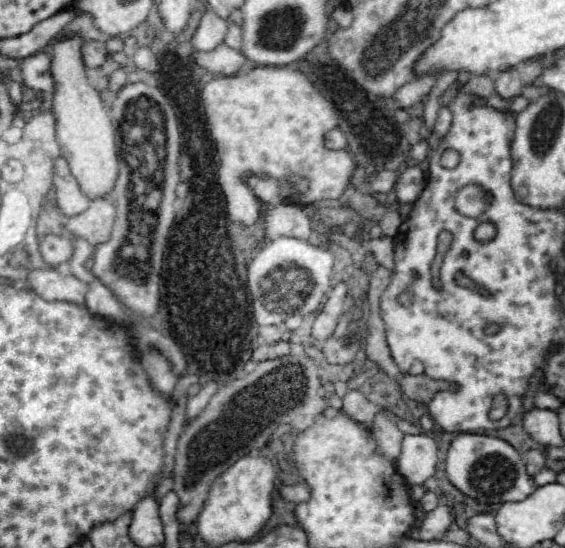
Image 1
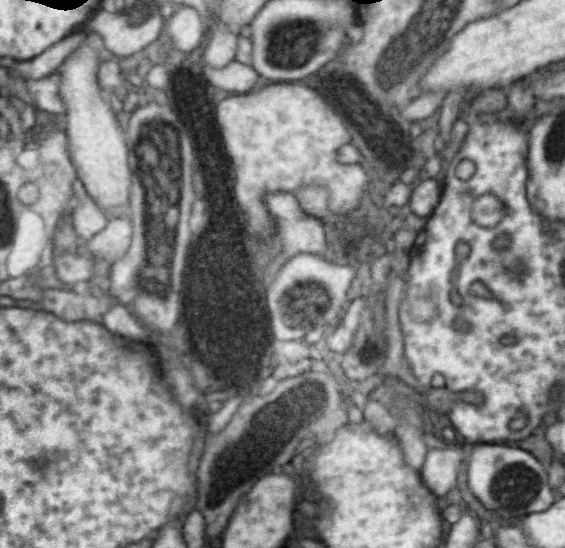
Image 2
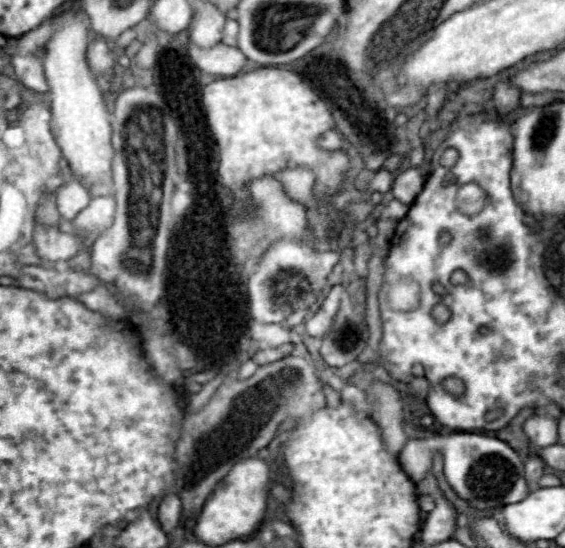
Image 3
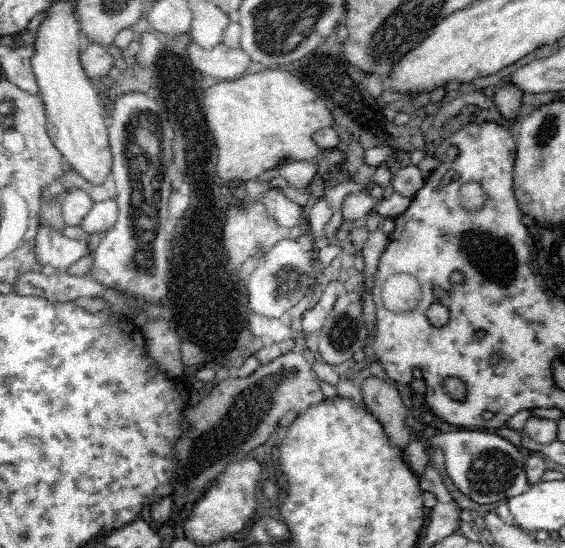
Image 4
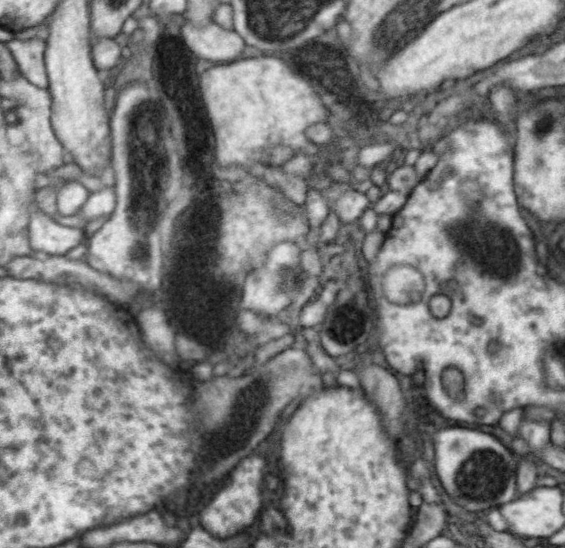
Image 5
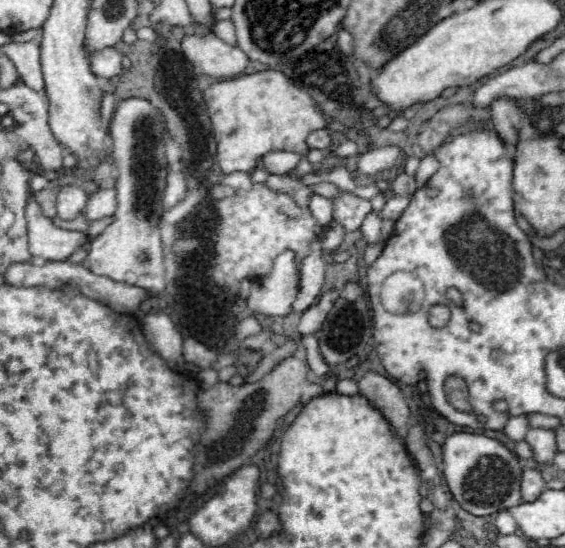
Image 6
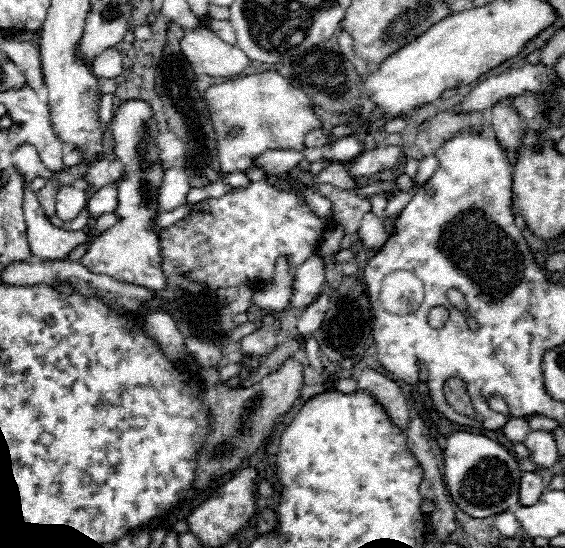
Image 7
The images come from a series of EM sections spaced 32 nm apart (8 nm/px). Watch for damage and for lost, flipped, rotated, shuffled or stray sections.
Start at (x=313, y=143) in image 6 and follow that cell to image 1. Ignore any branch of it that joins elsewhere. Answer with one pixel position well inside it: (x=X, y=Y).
(x=336, y=140)

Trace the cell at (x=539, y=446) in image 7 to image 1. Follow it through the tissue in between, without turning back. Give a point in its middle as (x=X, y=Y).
(x=543, y=425)

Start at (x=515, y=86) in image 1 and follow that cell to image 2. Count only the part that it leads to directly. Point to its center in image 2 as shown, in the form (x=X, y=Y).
(x=522, y=98)

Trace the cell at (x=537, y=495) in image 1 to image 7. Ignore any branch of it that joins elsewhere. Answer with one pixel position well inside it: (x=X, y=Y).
(x=550, y=518)

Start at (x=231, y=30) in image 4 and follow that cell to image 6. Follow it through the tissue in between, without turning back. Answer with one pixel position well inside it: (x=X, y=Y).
(x=224, y=29)

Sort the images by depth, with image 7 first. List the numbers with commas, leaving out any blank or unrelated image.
7, 6, 5, 4, 3, 2, 1

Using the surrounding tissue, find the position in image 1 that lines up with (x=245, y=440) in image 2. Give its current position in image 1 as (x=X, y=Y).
(x=223, y=423)

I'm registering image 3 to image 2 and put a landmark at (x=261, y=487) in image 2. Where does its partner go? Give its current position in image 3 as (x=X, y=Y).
(x=238, y=470)

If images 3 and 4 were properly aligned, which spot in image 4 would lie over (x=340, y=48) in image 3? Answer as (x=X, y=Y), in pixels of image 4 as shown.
(x=340, y=47)

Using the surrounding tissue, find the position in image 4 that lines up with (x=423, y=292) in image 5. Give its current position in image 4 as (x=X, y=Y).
(x=420, y=301)

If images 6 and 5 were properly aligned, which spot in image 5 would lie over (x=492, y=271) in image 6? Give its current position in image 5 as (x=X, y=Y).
(x=493, y=264)

